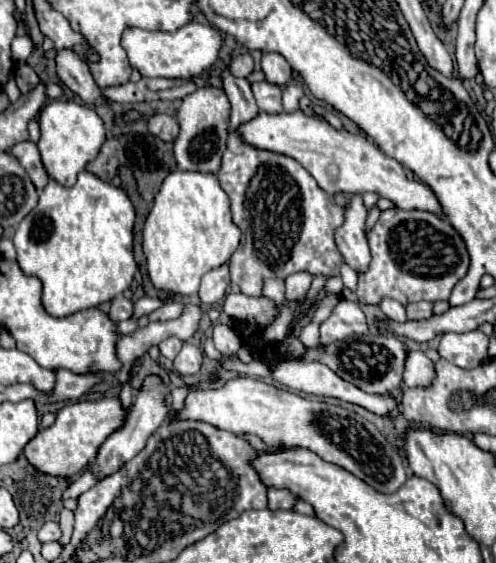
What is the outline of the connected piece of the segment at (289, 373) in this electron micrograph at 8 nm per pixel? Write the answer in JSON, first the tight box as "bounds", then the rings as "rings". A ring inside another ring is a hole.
{"bounds":[271,360,397,414],"rings":[[[291,360],[291,362],[277,362],[273,368],[271,368],[271,378],[283,386],[289,386],[293,390],[299,390],[299,392],[307,392],[307,394],[315,394],[315,396],[333,396],[333,398],[339,398],[339,400],[345,400],[345,402],[351,402],[351,404],[359,404],[375,414],[387,414],[395,408],[397,400],[393,396],[371,396],[363,390],[359,390],[357,386],[353,386],[351,382],[345,382],[341,380],[333,370],[329,370],[325,364],[321,362],[301,362],[301,360]]]}

